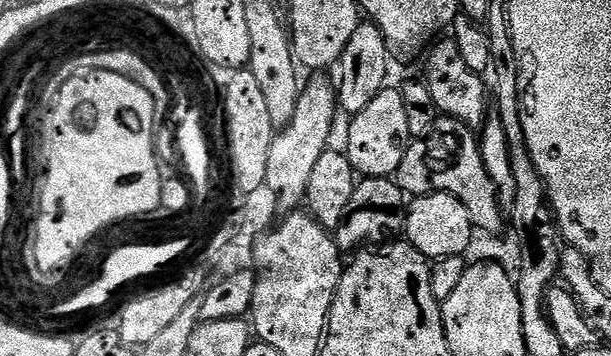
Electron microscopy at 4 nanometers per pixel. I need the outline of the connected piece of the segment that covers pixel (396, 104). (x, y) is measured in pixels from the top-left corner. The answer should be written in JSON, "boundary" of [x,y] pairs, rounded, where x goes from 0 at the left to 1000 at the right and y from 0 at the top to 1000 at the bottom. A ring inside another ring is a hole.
{"boundary":[[[630,250],[591,306],[591,317],[573,326],[574,348],[568,357],[568,413],[565,430],[571,441],[574,461],[581,466],[583,483],[589,494],[602,503],[632,503],[645,494],[646,478],[656,463],[656,441],[663,441],[668,413],[673,410],[676,388],[671,379],[669,331],[664,315],[663,284],[658,253]]]}

